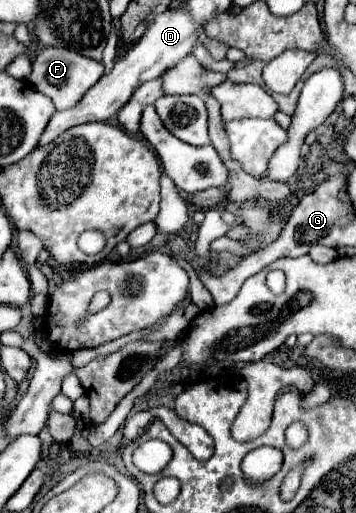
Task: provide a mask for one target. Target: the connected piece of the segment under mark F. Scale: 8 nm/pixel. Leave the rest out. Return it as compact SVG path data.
M45 47L37 53L37 57L33 59L33 71L27 77L27 81L43 95L51 97L57 111L65 111L77 105L77 101L87 93L87 89L91 89L103 75L103 63L89 59L89 57L81 57L79 53L73 53L69 49L61 49L61 47Z

